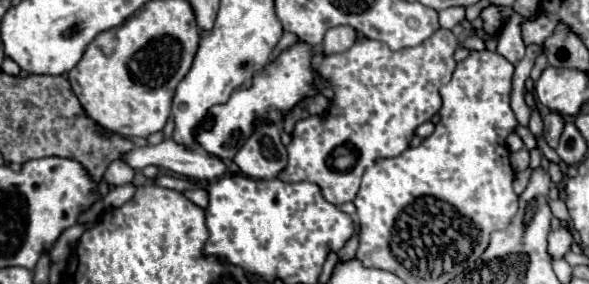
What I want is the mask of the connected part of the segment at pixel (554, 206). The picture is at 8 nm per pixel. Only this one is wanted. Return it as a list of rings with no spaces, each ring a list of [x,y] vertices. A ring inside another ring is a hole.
[[[557,199],[550,202],[550,208],[554,217],[560,221],[571,223],[568,209],[564,201]]]

